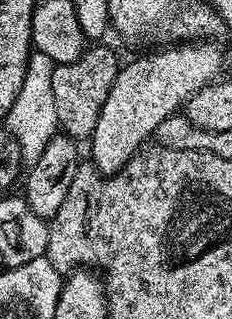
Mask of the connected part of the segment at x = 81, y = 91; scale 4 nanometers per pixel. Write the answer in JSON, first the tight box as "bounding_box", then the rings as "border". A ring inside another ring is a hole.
{"bounding_box":[52,44,120,139],"border":[[[91,44],[72,63],[55,65],[52,71],[52,99],[56,107],[59,130],[65,136],[88,139],[100,119],[100,107],[112,91],[112,83],[120,68],[120,60],[106,45]]]}

